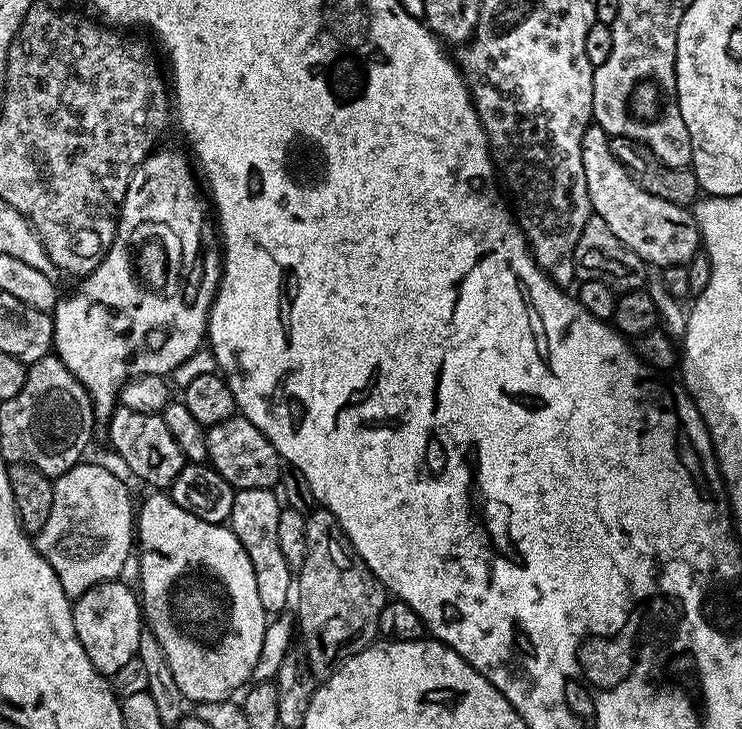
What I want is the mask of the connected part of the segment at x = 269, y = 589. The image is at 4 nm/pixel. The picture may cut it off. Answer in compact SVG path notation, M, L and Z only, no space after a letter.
M241 488L234 498L230 521L233 534L250 558L250 566L254 566L258 598L268 614L283 613L294 596L294 568L288 565L288 556L280 545L280 506L281 497L271 488Z

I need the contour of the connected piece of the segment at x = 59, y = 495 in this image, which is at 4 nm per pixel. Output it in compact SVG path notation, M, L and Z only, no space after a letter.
M81 462L76 464L70 470L66 470L66 474L55 477L52 489L54 490L54 506L50 506L50 518L46 518L46 526L42 526L42 530L35 533L34 543L37 552L41 552L46 558L46 562L50 562L50 566L54 570L54 574L58 574L58 582L62 582L62 590L69 598L75 598L86 594L86 590L90 590L94 585L101 584L107 580L117 579L124 568L124 563L128 560L128 555L134 552L134 504L128 501L128 488L111 472L108 468L103 468L100 464L88 464L89 462Z

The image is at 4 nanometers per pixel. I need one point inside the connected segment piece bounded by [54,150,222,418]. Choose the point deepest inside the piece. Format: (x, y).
(144, 309)

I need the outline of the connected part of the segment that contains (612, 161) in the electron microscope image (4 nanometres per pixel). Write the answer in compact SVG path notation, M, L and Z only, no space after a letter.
M595 122L589 123L582 138L582 170L586 170L586 190L593 213L602 218L602 222L606 222L606 226L610 226L610 231L617 236L618 242L634 250L634 254L638 254L638 258L642 258L645 265L652 267L653 264L657 270L679 264L688 265L702 248L700 228L696 225L691 211L674 202L666 202L666 198L654 198L654 194L646 194L646 190L642 190L642 186L638 186L638 182L634 182L630 174L626 174L618 158L614 158L608 145L609 139L609 135Z

